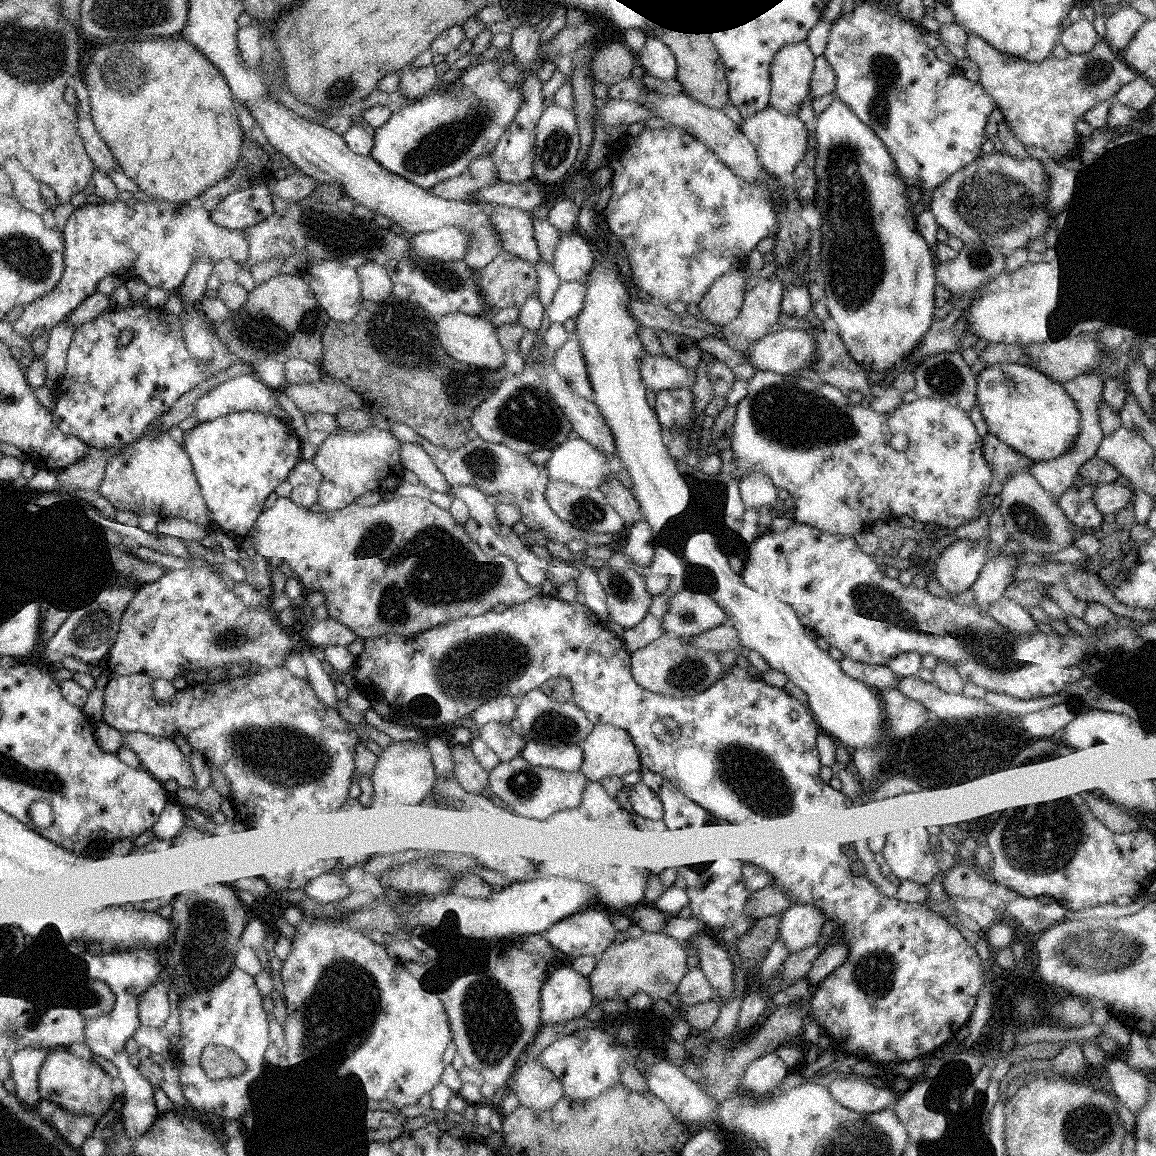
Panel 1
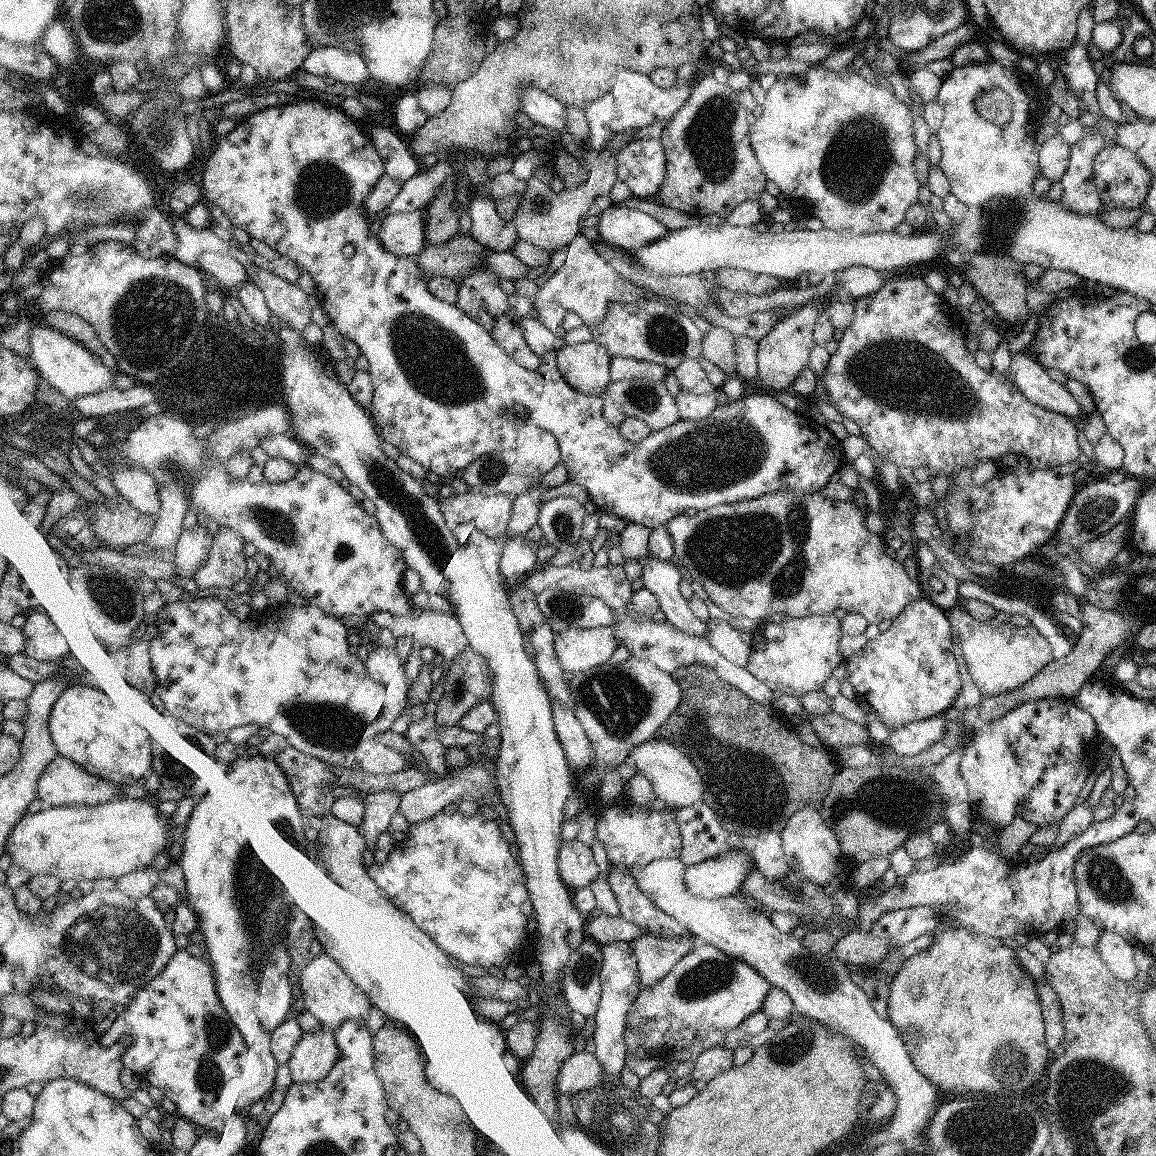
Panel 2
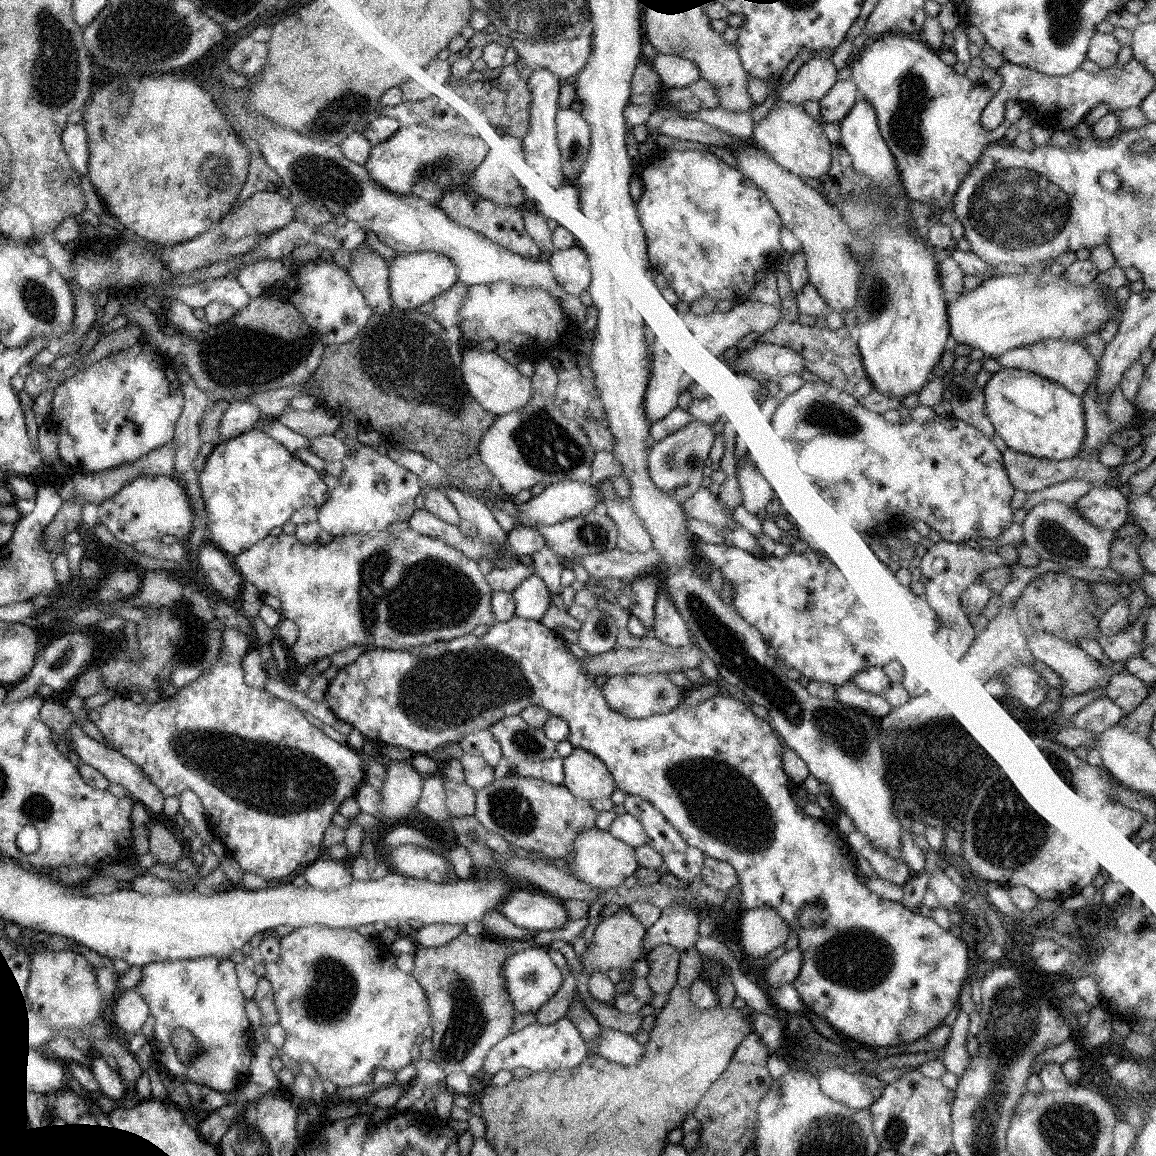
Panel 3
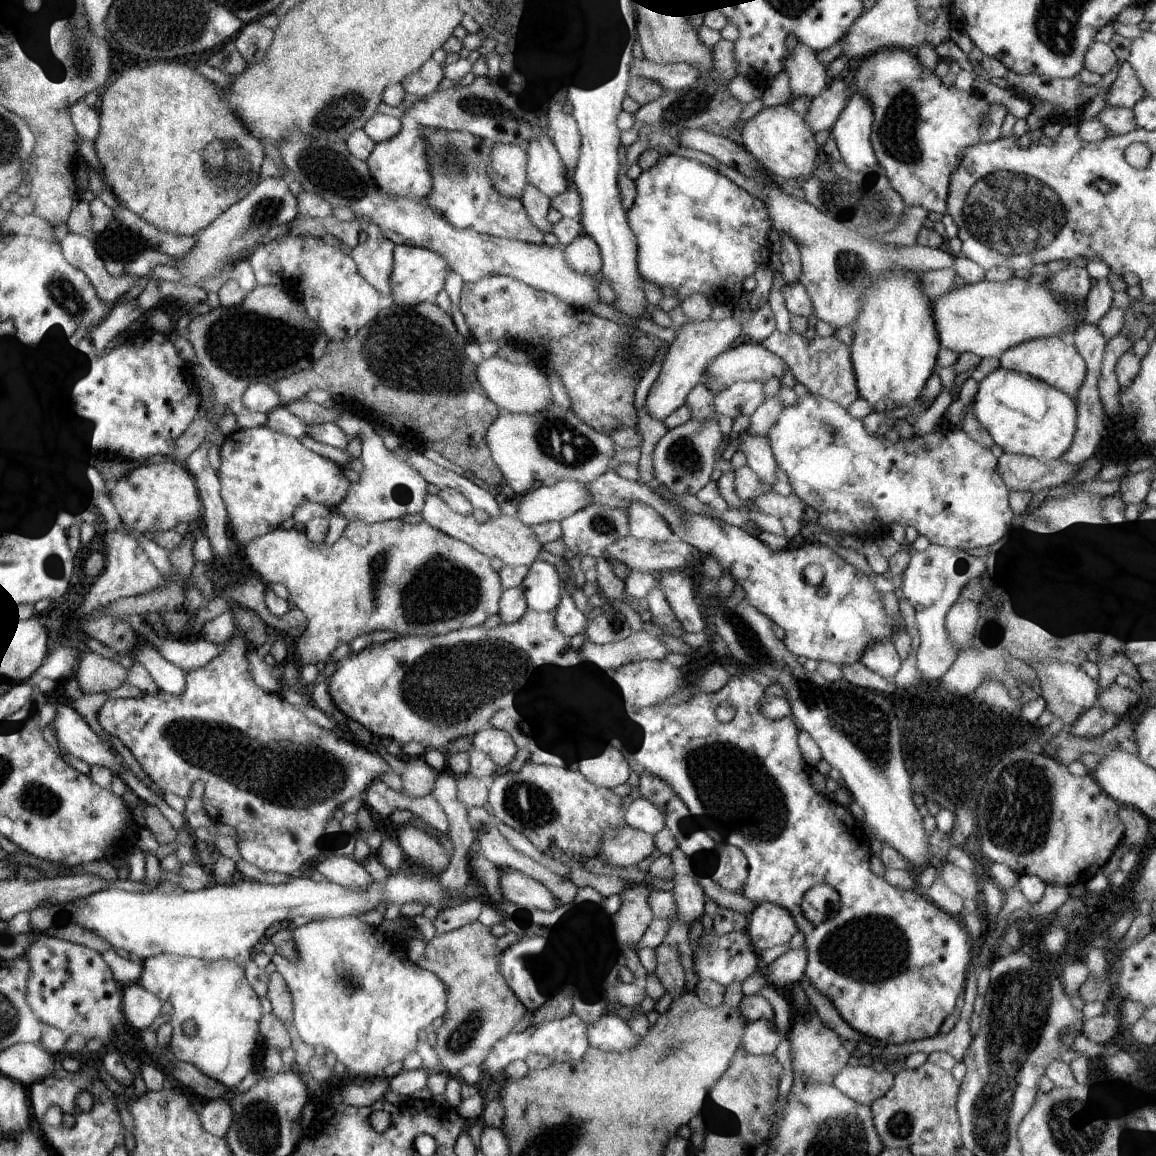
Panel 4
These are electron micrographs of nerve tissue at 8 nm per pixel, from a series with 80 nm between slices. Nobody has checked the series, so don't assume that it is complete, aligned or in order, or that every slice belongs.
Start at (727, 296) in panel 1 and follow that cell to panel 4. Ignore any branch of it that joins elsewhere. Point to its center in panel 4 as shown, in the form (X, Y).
(698, 343)

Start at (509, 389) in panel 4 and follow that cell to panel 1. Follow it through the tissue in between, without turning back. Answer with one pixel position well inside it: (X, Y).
(471, 339)

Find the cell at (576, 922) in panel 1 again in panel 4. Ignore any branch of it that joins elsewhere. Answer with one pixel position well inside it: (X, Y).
(517, 887)

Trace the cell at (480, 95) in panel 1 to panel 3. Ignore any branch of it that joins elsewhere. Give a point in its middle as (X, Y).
(416, 162)

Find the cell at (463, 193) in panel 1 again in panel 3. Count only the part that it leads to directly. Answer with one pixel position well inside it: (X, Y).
(495, 179)

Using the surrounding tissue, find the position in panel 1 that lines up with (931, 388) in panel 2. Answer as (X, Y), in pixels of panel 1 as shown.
(257, 744)

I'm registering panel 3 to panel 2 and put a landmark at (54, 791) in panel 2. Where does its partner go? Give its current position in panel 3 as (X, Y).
(1083, 358)

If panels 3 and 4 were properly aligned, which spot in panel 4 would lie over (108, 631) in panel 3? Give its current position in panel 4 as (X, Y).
(115, 624)

